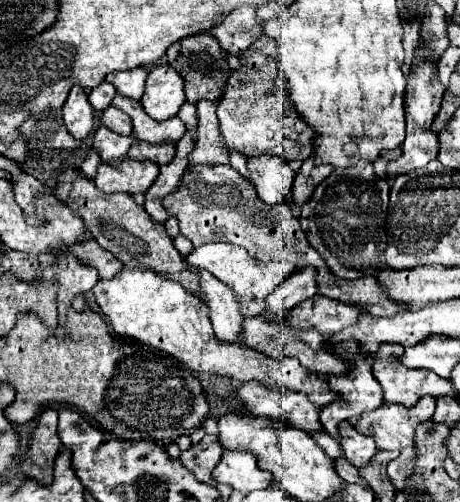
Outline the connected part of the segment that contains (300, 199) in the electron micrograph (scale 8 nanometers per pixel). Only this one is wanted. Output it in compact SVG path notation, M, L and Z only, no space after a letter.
M307 158L307 162L303 162L303 166L299 168L299 172L295 174L295 182L293 182L293 204L295 206L303 206L305 202L309 202L309 198L313 196L315 188L333 172L333 168L327 166L319 166L315 168L311 164L311 158Z

